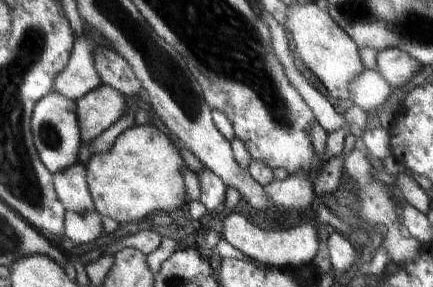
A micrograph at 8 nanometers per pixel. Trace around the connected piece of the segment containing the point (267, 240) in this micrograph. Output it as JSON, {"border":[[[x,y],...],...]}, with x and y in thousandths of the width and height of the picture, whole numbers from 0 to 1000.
{"border":[[[536,735],[515,767],[513,829],[550,864],[582,909],[605,913],[617,930],[637,930],[642,920],[688,944],[714,937],[716,920],[734,871],[734,815],[725,787],[693,780],[677,794],[640,801],[605,801],[566,763],[557,742]]]}

